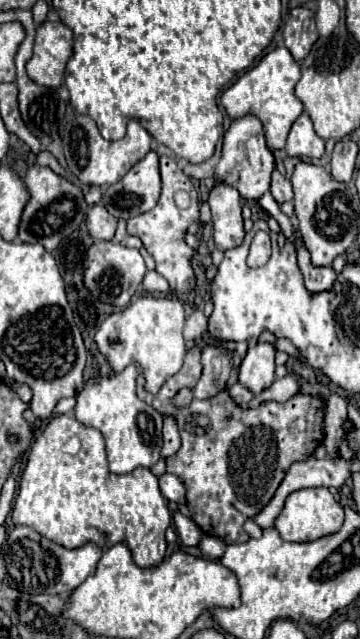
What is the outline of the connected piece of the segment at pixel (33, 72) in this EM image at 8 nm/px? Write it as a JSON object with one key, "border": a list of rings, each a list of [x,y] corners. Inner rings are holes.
{"border":[[[43,22],[37,28],[33,58],[27,62],[27,74],[35,84],[61,88],[69,58],[73,56],[73,32],[61,22]]]}

